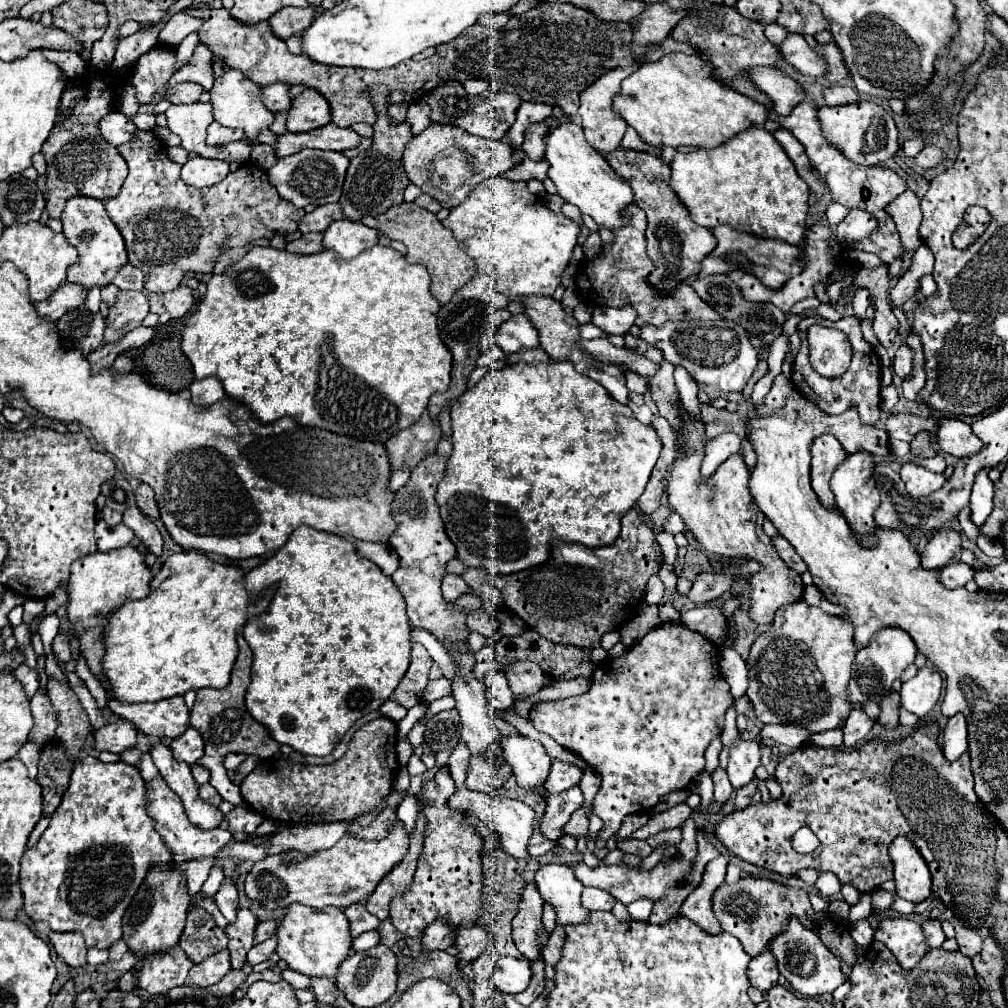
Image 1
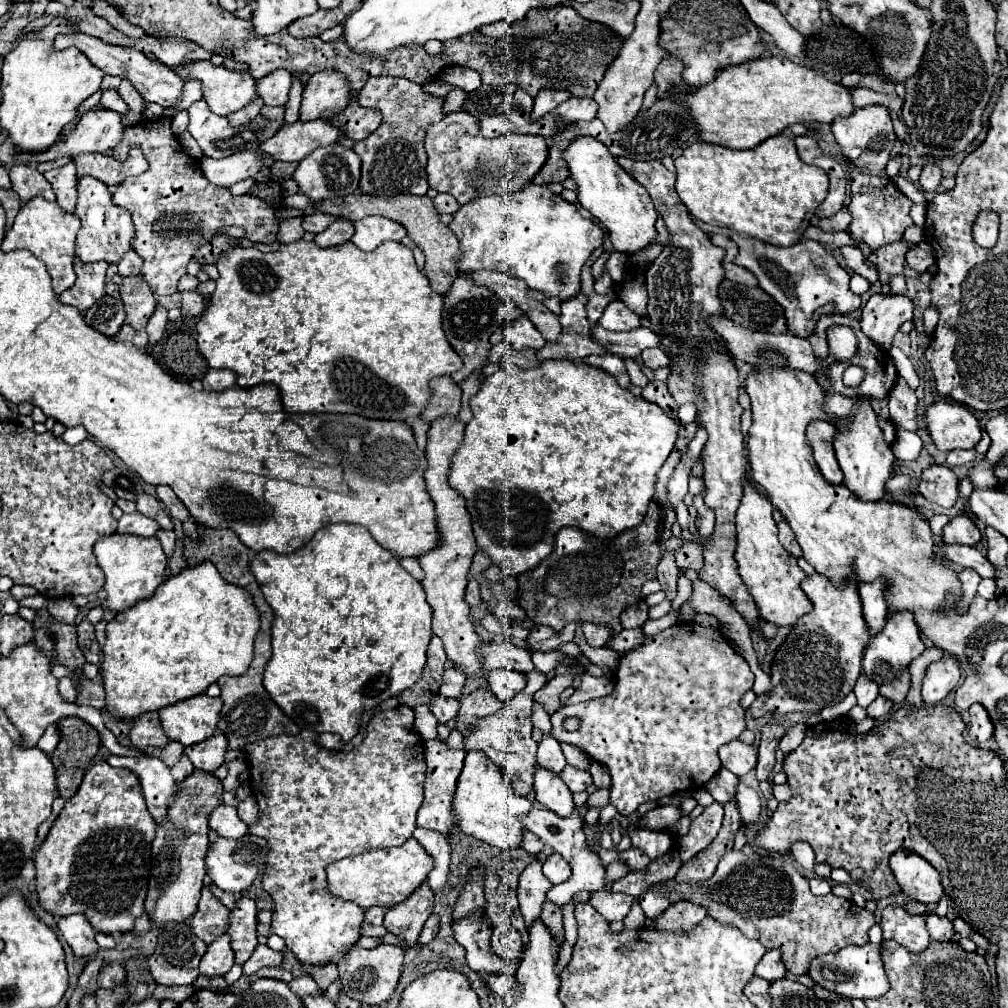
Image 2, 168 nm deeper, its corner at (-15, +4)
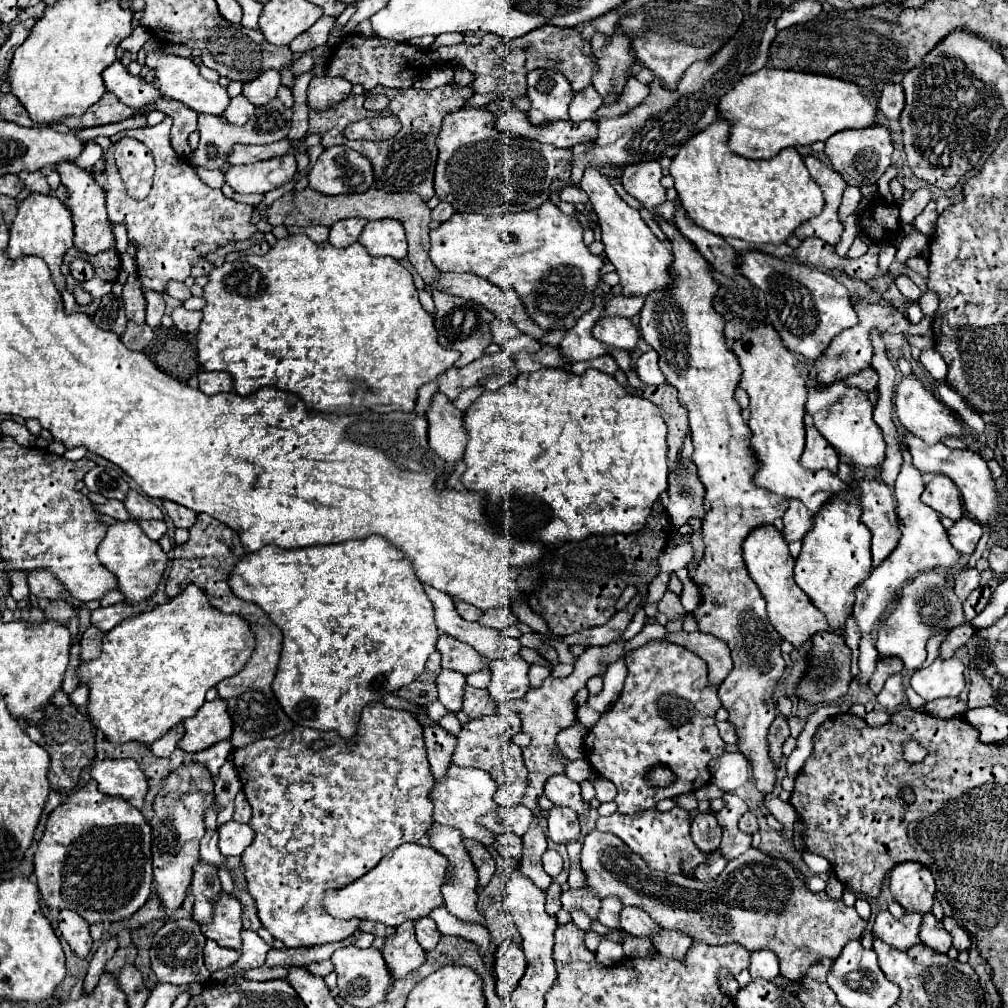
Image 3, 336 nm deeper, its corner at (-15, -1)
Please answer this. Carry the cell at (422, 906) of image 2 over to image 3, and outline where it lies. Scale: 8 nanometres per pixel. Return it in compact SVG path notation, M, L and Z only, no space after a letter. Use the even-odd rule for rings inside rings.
M414 921L402 923L400 927L396 927L394 935L386 937L382 955L394 979L408 975L410 971L418 969L424 963L426 951L420 947L420 943L416 943Z

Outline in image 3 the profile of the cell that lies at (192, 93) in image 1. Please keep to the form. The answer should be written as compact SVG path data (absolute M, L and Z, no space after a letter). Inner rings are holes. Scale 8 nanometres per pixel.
M118 59L102 73L102 77L106 89L112 91L122 103L126 103L132 109L146 111L146 107L164 99L162 91L154 85L154 81L146 81L146 77L132 75L128 67L124 67Z

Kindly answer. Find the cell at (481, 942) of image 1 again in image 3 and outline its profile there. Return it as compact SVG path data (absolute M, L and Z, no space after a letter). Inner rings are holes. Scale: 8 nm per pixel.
M504 941L494 955L496 963L496 991L502 999L508 999L526 971L526 955L514 941Z

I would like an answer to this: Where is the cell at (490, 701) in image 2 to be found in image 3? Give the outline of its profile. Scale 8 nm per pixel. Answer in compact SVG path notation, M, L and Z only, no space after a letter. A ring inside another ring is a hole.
M466 685L464 687L464 705L462 711L470 717L470 719L478 719L484 715L494 715L498 711L494 699L488 695L486 689L476 689Z

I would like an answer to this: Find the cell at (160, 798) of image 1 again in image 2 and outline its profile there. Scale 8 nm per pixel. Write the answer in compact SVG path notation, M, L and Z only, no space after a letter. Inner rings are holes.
M108 756L106 760L114 768L132 770L140 778L142 794L152 818L160 824L166 818L168 804L174 798L176 780L170 774L170 768L150 756Z

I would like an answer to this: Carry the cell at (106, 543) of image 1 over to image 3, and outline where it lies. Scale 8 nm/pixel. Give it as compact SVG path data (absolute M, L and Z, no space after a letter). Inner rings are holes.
M138 521L138 525L154 541L158 541L166 533L166 523L164 521Z

